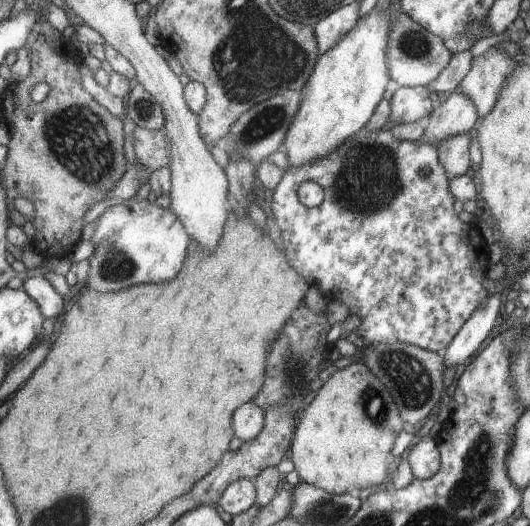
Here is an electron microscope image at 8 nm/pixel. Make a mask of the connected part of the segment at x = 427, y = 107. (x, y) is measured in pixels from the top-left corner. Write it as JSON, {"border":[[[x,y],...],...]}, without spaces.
{"border":[[[423,85],[399,87],[390,100],[391,114],[388,121],[393,124],[425,123],[438,104],[429,99],[430,90]]]}

